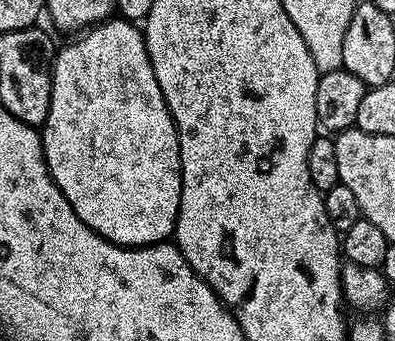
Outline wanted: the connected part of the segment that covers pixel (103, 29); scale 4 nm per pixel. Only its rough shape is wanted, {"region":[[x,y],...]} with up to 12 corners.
{"region":[[136,23],[60,45],[41,128],[73,212],[175,233],[179,133]]}

